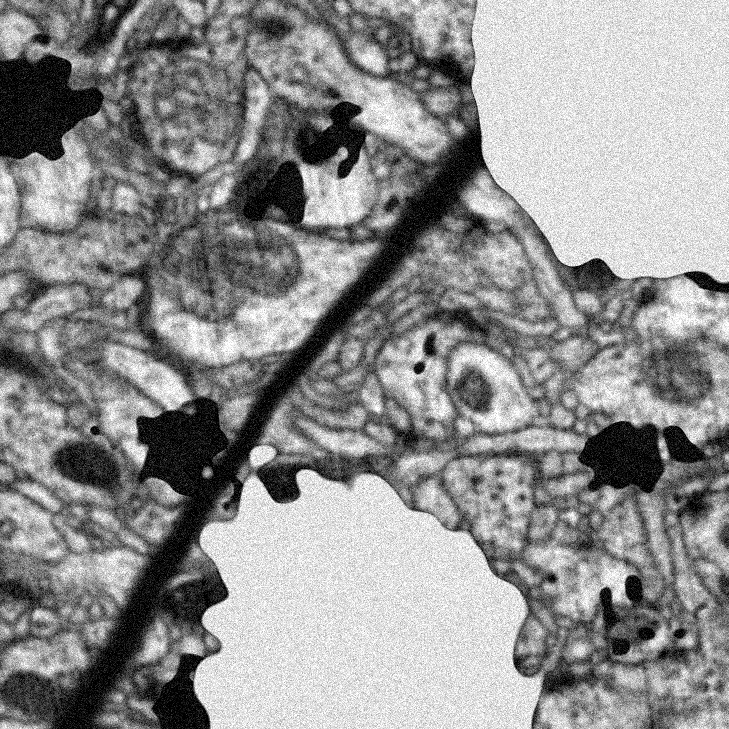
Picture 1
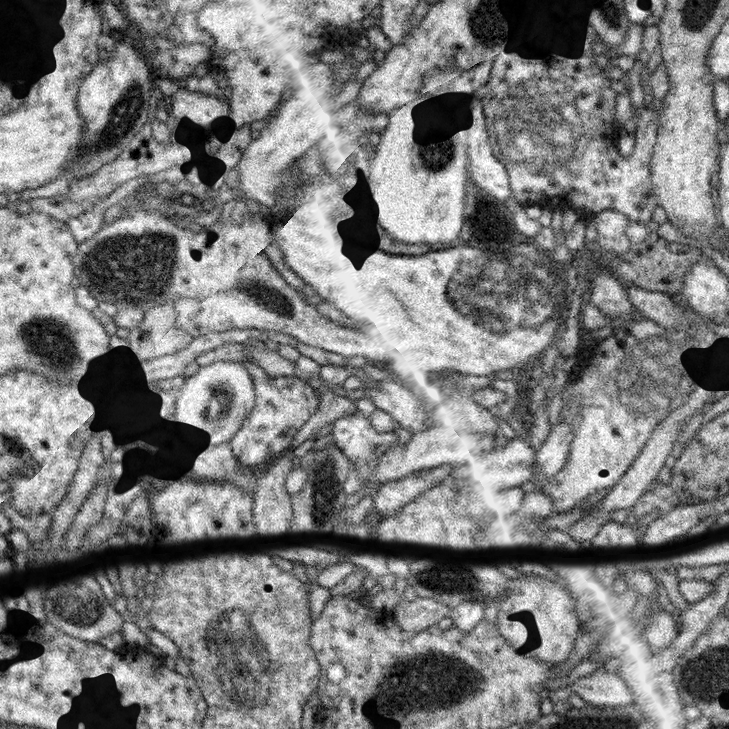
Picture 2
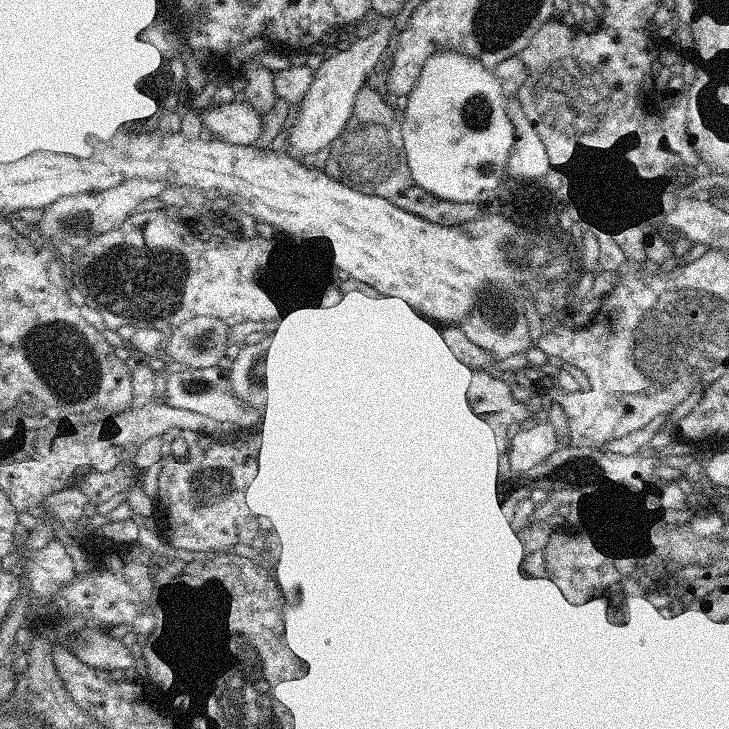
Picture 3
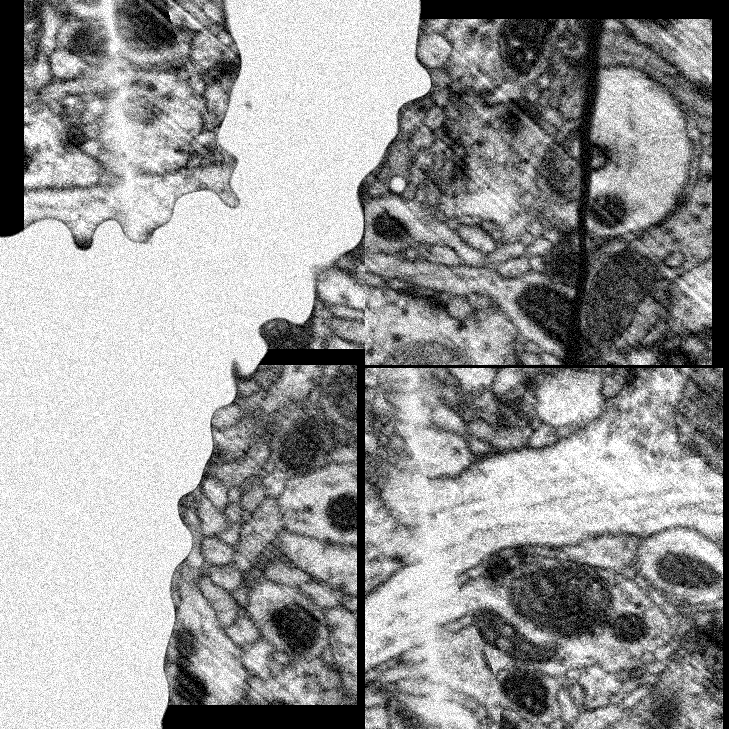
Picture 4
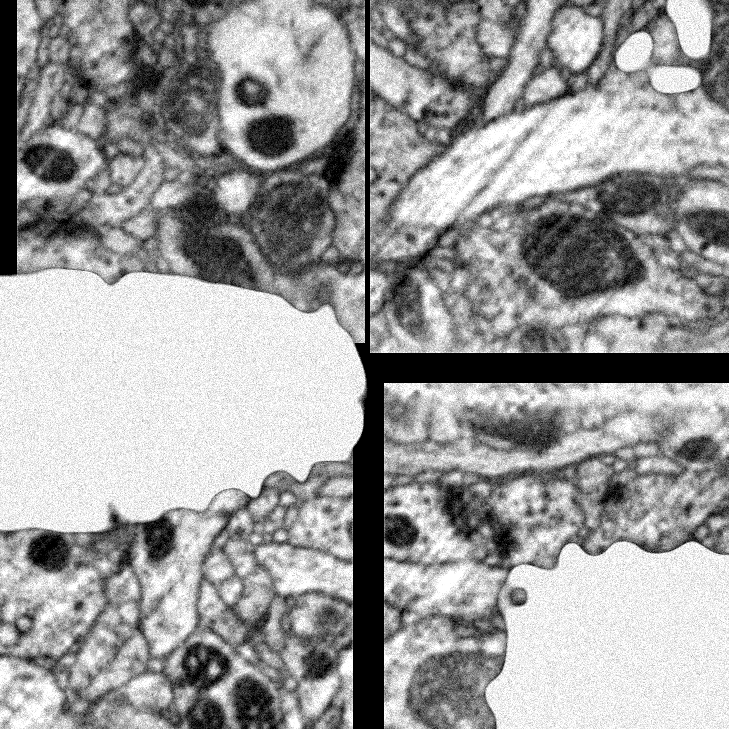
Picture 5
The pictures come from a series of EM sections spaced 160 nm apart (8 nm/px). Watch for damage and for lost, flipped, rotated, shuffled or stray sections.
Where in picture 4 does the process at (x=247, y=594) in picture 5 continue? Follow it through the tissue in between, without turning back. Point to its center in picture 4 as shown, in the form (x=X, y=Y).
(x=256, y=535)

